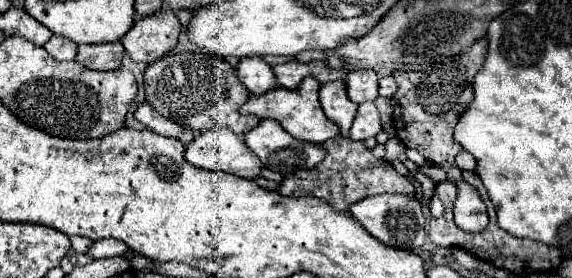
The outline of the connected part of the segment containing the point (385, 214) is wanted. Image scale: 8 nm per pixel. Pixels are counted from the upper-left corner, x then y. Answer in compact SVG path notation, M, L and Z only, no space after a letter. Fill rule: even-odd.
M378 194L356 202L354 206L350 206L348 212L366 228L368 234L384 242L386 246L404 248L404 250L418 250L424 246L424 240L426 240L424 214L416 198L406 198L398 194Z

